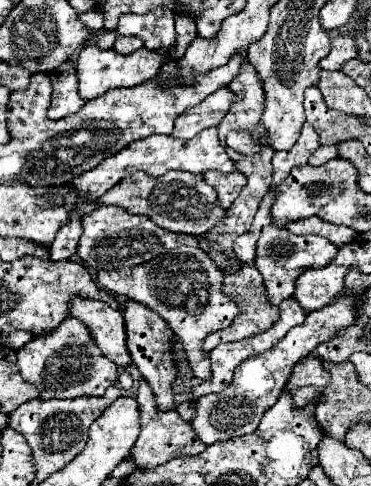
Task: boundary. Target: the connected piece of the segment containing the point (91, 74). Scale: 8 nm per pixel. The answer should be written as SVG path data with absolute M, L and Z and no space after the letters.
M96 44L84 46L78 54L78 62L76 62L76 74L78 74L78 92L84 100L92 100L102 96L104 92L112 90L112 88L132 88L138 86L150 78L154 78L160 72L162 66L162 58L164 58L164 50L158 52L150 52L146 48L140 48L128 56L118 54L114 48L110 50L102 50Z

